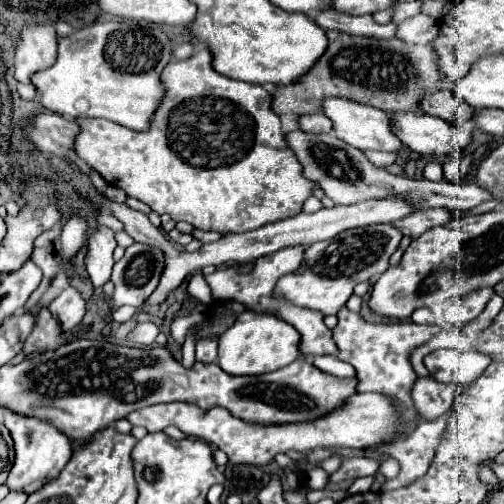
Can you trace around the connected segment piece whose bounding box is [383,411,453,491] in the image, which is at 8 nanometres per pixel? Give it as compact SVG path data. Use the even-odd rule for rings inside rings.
M453 411L439 417L437 421L419 421L415 431L409 433L409 437L385 447L385 453L389 453L401 463L401 473L395 479L387 479L383 483L383 491L395 491L405 485L411 485L427 473L435 455L435 447L439 445L441 435L447 429L451 413Z

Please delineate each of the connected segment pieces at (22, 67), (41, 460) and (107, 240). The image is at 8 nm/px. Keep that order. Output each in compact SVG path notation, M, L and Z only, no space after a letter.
M25 25L15 49L15 79L29 83L29 75L53 65L53 57L57 57L53 25Z
M3 407L3 423L11 431L11 437L15 441L15 463L7 477L9 489L21 489L25 493L33 493L41 485L45 485L45 481L51 481L53 477L57 477L57 473L69 463L75 443L71 437L59 431L53 423L31 415L15 413L7 407Z
M97 227L91 233L91 239L87 239L87 255L85 255L85 265L87 273L91 277L91 283L95 287L103 287L113 269L113 251L115 251L115 233L109 227Z

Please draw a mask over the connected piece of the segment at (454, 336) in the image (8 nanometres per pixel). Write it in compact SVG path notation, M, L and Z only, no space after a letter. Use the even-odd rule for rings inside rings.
M493 295L491 301L487 303L485 311L483 311L475 321L471 321L469 325L459 327L459 329L441 331L441 333L435 335L429 343L425 343L425 345L421 345L419 349L415 349L415 351L411 353L411 363L413 363L413 369L417 371L417 375L419 375L419 377L429 377L429 371L427 371L425 365L423 365L423 357L425 357L427 353L435 351L435 349L445 349L445 347L449 347L449 349L457 349L457 351L471 351L471 349L473 349L473 343L475 343L475 339L477 339L477 335L493 323L493 319L495 319L495 315L501 311L501 307L503 307L503 299L501 299L499 295Z

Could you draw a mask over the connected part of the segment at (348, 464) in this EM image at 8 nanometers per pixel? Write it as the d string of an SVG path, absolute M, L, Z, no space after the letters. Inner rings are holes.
M353 457L343 461L341 467L329 476L328 483L337 483L346 479L357 479L357 477L367 477L375 475L379 469L379 463L375 459L367 457Z

